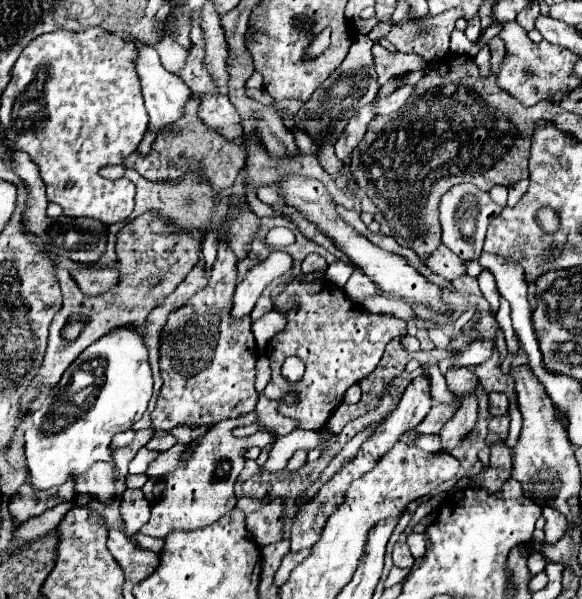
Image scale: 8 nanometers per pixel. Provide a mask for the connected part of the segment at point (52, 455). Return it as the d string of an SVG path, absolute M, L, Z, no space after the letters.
M117 328L109 332L107 336L91 344L67 372L73 372L75 368L103 372L105 384L97 392L93 406L59 434L45 434L41 430L41 424L47 418L47 402L37 412L33 412L33 426L25 432L25 458L29 480L35 490L61 486L71 476L85 472L97 460L105 460L115 468L109 450L113 436L117 432L129 430L127 426L143 416L153 394L153 378L147 364L147 348L141 340L141 328Z

